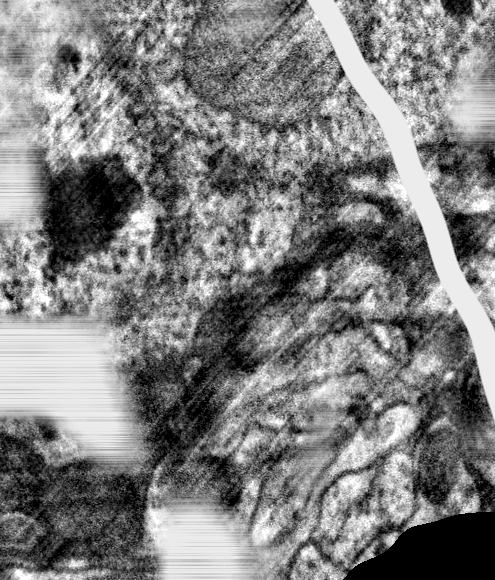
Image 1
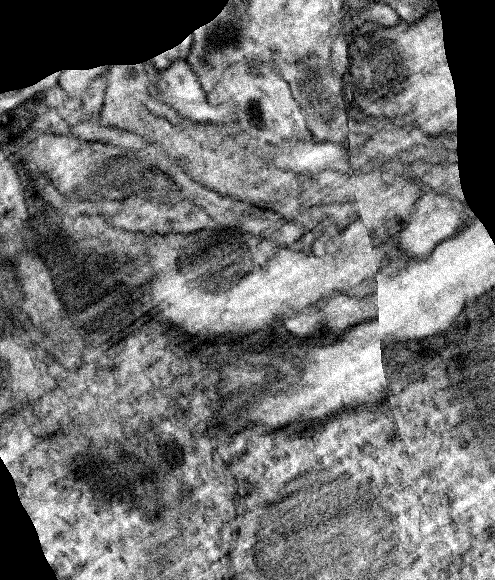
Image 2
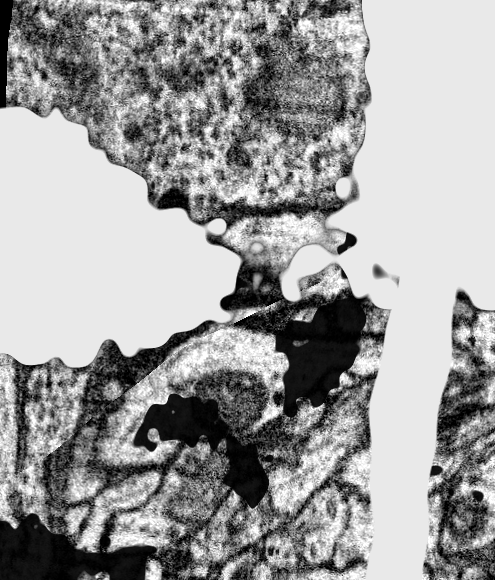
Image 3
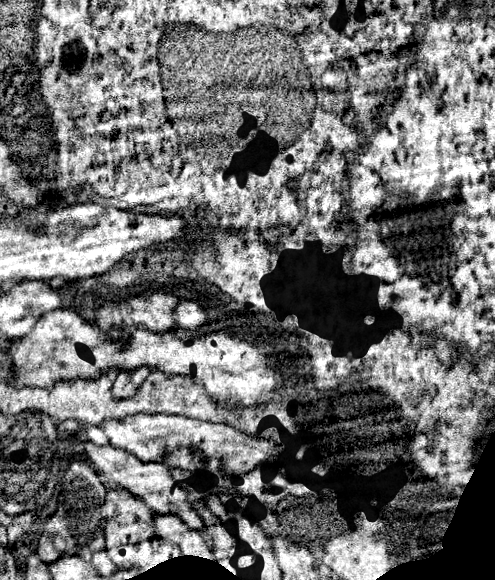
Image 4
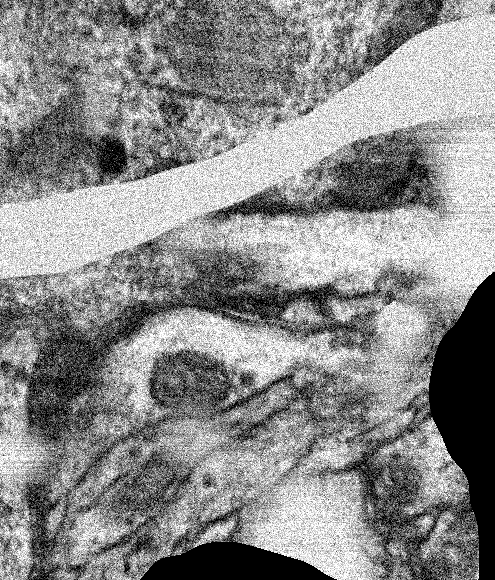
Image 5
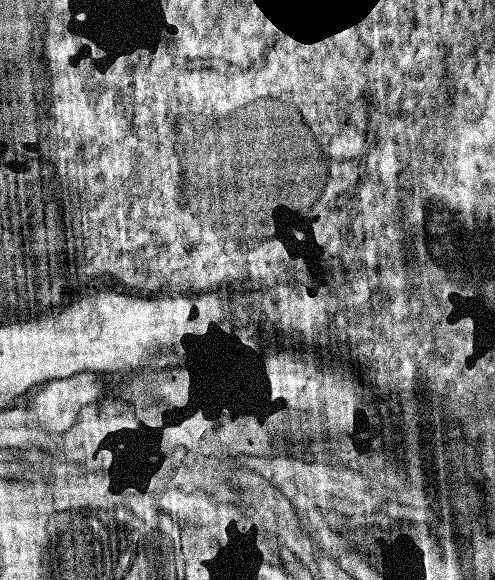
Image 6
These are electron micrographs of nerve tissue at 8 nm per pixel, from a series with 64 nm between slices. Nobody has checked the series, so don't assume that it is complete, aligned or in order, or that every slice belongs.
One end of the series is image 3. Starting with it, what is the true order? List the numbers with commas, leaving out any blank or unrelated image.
3, 5, 2, 6, 4, 1

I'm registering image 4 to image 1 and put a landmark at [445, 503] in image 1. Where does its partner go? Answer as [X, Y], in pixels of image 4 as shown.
[74, 549]

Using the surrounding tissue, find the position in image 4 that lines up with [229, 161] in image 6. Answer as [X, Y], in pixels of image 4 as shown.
[220, 82]

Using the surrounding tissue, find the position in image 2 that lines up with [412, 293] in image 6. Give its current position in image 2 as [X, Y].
[150, 421]

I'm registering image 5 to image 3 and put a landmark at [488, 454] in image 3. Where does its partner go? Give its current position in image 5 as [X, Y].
[403, 433]

